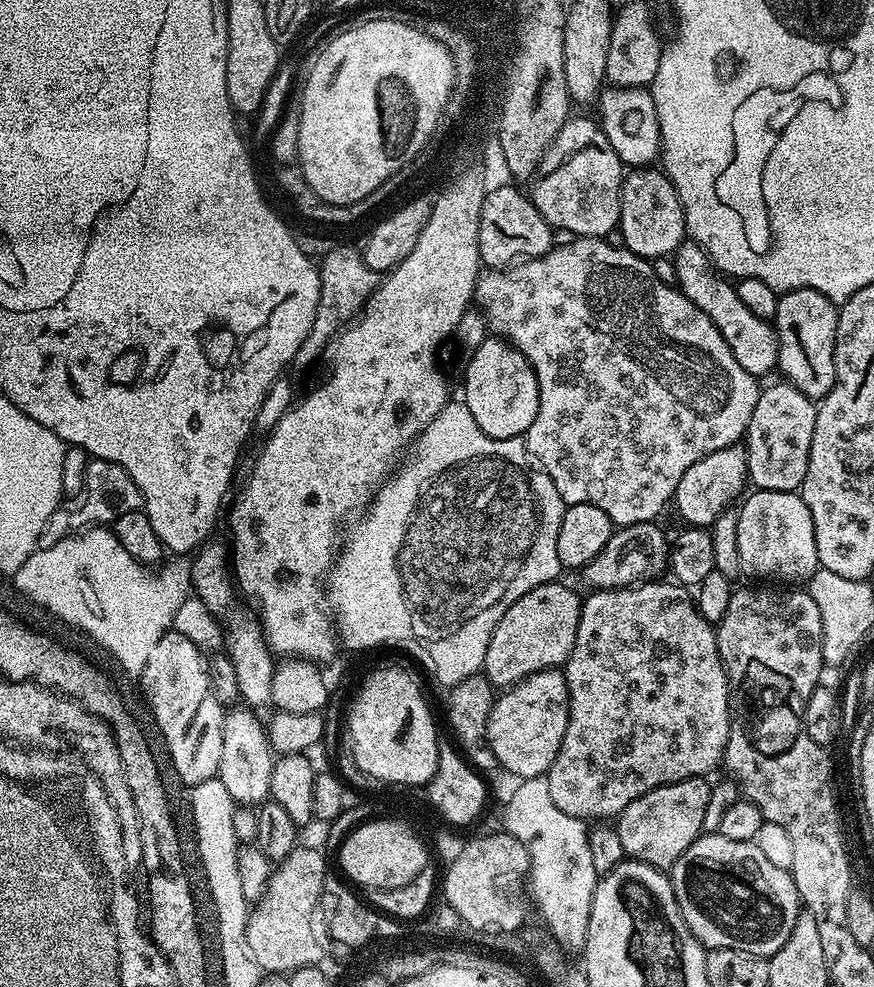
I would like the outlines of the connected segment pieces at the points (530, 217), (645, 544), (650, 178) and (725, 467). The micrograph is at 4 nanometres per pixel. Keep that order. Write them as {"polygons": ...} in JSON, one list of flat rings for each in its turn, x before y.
{"polygons":[[[511,183,489,191,480,211,480,259,489,269,499,270,521,258,544,256,554,247,554,229,542,218,531,199]],[[659,523,650,524,625,524,613,531,610,542,602,548,602,554,594,558,586,567,579,569,578,576,588,590,603,590,606,588,631,588,638,584,656,582,661,579,663,572,669,571,668,554,670,551,669,537,664,537,664,532,659,528]],[[645,166,631,169,625,175,624,184,620,187,620,222,618,236,621,236,623,247,629,248,635,256,642,256,649,262,656,262,659,256,671,257,686,239,684,211,682,202,670,182,670,178,659,167]],[[743,443,731,444,694,462,694,466,690,466,686,474,682,474,682,482,678,482,676,487,674,509,676,508,677,514,685,520,685,525,708,528,741,499,740,491,743,490,744,484,748,483,748,449]]]}

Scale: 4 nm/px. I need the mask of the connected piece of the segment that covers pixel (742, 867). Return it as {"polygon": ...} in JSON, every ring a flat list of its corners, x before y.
{"polygon":[[702,834,688,847,686,854,672,864,670,879,678,910,694,938,705,949,746,950,755,956,770,958,786,946,786,938,790,938,790,930,794,930,794,922,802,911,791,871,774,866,751,840,734,842,719,834]]}

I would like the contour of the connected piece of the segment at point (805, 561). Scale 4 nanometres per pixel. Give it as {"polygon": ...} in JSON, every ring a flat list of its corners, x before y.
{"polygon":[[756,490,753,493,738,508,738,558,741,573,745,577,761,576,764,582,808,582,820,568,820,563,814,542,814,522,806,502,796,492]]}

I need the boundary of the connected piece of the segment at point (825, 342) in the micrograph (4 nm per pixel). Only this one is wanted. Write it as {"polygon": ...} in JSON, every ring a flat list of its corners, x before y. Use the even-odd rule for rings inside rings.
{"polygon":[[795,288,783,293,774,317,776,341,778,342,778,372,787,383,793,384,802,394,814,401,821,401,834,386,836,367,836,331,840,317,837,305,829,296,824,296,813,288]]}

